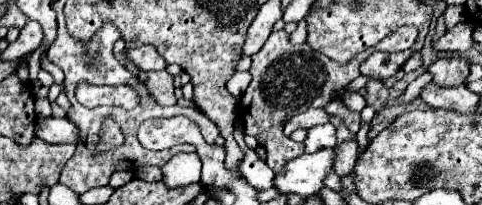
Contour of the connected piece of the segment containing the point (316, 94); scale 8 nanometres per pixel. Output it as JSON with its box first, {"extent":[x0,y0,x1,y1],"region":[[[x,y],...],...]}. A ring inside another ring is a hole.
{"extent":[240,27,418,173],"region":[[[402,27],[394,31],[390,37],[382,39],[382,43],[366,49],[362,53],[362,59],[354,59],[348,65],[334,63],[332,59],[326,59],[326,55],[314,51],[308,43],[292,45],[290,33],[286,31],[272,31],[264,47],[252,57],[252,83],[248,85],[244,97],[240,97],[240,119],[244,123],[244,131],[248,135],[254,135],[260,143],[260,147],[266,149],[266,165],[278,173],[290,159],[304,153],[304,143],[294,143],[290,137],[284,135],[284,123],[286,119],[304,113],[308,109],[324,109],[332,95],[338,91],[344,91],[350,81],[354,81],[360,75],[360,65],[374,53],[374,51],[406,51],[414,45],[418,37],[416,27]]]}

